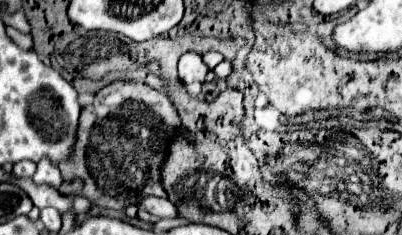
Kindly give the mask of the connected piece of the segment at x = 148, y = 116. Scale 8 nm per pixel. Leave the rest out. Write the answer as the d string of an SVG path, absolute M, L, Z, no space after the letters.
M123 78L97 90L95 102L81 108L77 140L73 144L69 160L63 160L59 164L59 170L65 182L71 182L73 178L83 180L83 188L79 196L85 198L91 206L109 208L109 210L125 210L131 204L137 206L143 196L165 198L167 194L161 186L161 168L167 158L169 144L173 142L175 136L183 136L183 132L187 132L187 128L181 126L177 108L165 94L147 86L145 82Z

